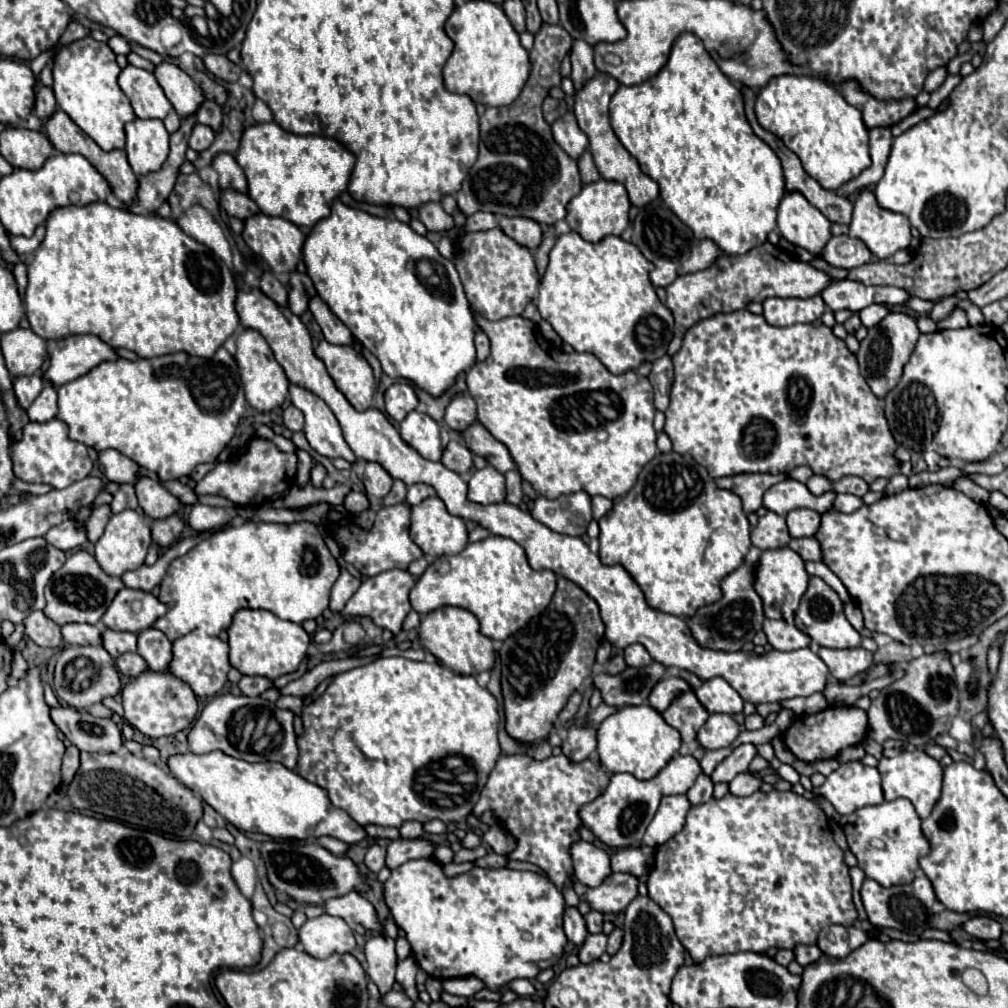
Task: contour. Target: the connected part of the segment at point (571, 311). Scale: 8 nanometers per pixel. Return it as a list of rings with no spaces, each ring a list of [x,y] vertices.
[[[577,232],[563,234],[551,250],[549,266],[539,282],[539,314],[553,326],[563,342],[571,344],[577,352],[595,354],[613,374],[637,370],[643,362],[653,362],[665,356],[673,338],[673,314],[657,298],[655,286],[649,280],[651,270],[653,264],[639,252],[639,248],[619,236],[607,236],[601,242],[591,244]]]

